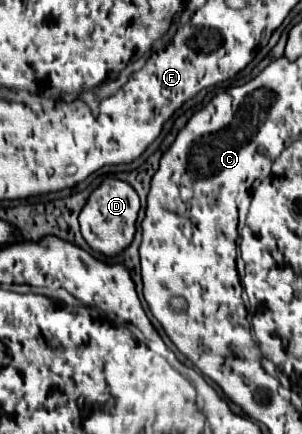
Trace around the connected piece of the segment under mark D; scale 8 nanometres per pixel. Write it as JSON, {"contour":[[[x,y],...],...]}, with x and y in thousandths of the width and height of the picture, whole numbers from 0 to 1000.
{"contour":[[[354,408],[321,435],[308,435],[308,445],[295,449],[295,459],[262,495],[268,537],[315,578],[374,592],[440,555],[454,491],[460,491],[460,454],[454,454],[447,435],[414,417]]]}

